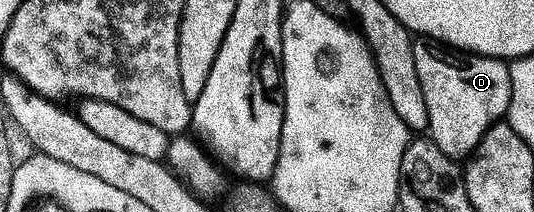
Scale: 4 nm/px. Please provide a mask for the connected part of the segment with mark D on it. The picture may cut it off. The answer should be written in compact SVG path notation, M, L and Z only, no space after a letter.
M419 39L413 47L413 63L417 63L417 79L421 79L421 95L429 107L429 137L445 155L467 159L474 154L493 126L506 118L513 99L513 79L508 62L492 57L478 57L476 53L456 51L430 39Z

